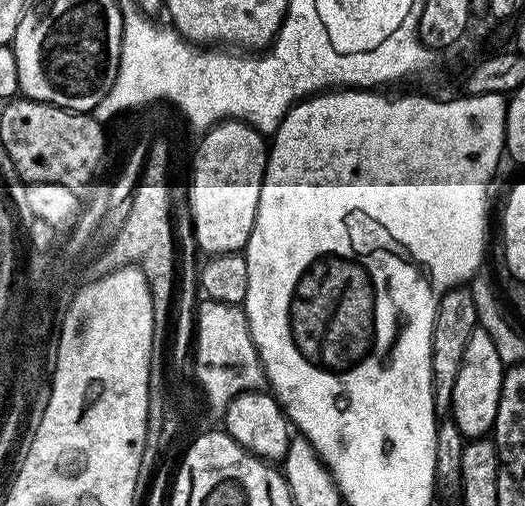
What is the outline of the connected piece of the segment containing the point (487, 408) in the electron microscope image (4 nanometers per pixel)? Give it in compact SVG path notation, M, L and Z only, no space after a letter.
M477 327L473 335L469 335L469 344L465 347L465 359L461 363L461 371L457 371L457 383L453 387L451 400L450 416L463 432L464 438L485 437L494 430L504 372L505 367L501 363L501 355L497 355L493 339L489 339L487 332Z

